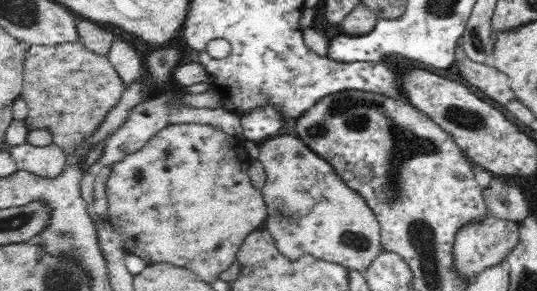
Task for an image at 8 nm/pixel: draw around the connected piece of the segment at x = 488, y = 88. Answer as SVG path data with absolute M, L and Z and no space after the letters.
M462 44L454 46L454 70L462 74L464 82L476 86L482 94L486 94L490 100L502 106L508 106L512 100L516 100L508 76L498 68L494 68L492 64L486 66L486 64L472 62L466 56Z

